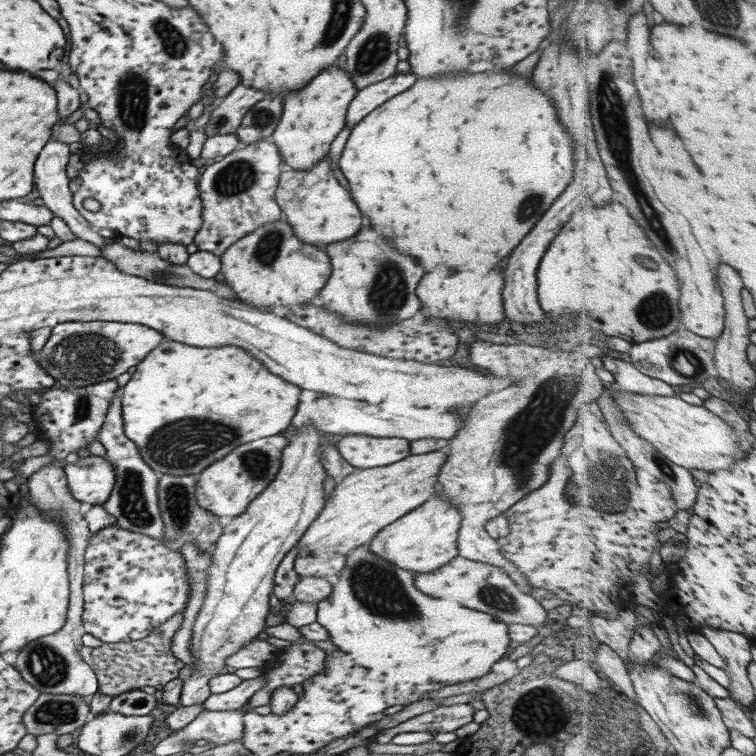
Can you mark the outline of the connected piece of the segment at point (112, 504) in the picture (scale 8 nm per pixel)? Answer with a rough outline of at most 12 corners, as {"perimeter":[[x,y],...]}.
{"perimeter":[[119,392],[96,436],[114,465],[103,507],[117,527],[162,541],[159,476],[125,435]]}

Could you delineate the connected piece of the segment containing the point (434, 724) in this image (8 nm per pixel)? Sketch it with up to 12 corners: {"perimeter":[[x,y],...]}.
{"perimeter":[[477,704],[440,705],[376,734],[455,732],[472,722]]}

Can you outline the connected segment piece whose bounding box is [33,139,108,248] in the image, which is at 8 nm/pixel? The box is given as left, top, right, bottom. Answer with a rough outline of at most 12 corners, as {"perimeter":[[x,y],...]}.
{"perimeter":[[50,139],[33,182],[44,204],[78,239],[108,242],[73,205],[70,148]]}

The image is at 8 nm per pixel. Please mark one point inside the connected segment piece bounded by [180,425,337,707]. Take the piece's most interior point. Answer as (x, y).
(245, 558)

